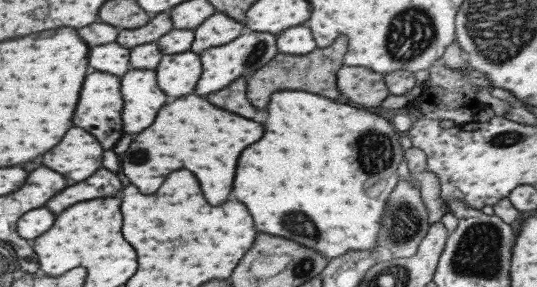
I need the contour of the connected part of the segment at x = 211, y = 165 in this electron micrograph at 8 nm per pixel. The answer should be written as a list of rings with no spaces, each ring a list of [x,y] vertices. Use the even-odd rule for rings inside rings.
[[[187,95],[165,105],[151,127],[133,139],[129,151],[121,155],[123,173],[141,193],[155,193],[165,177],[177,169],[187,169],[201,181],[205,199],[219,207],[233,191],[237,159],[245,147],[263,137],[263,125],[227,113],[199,95]]]

